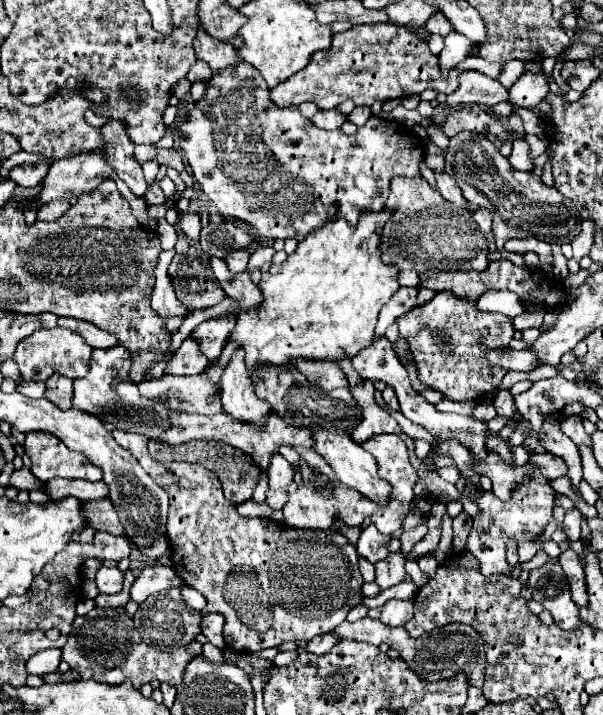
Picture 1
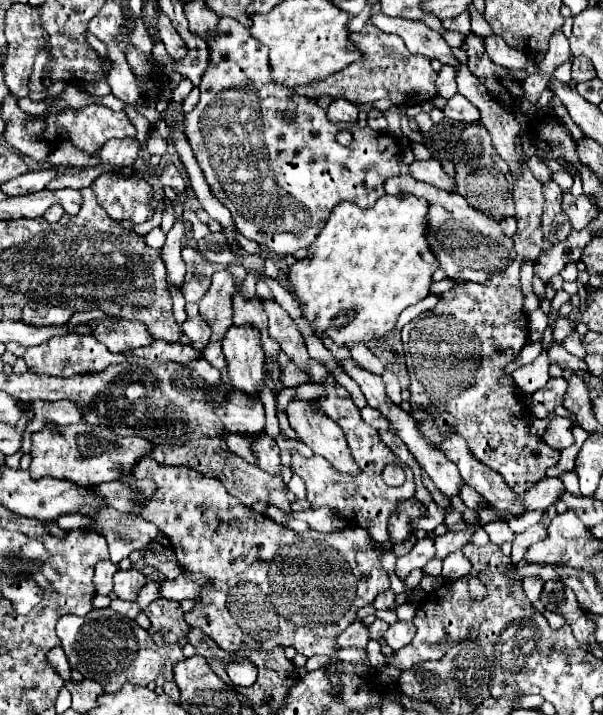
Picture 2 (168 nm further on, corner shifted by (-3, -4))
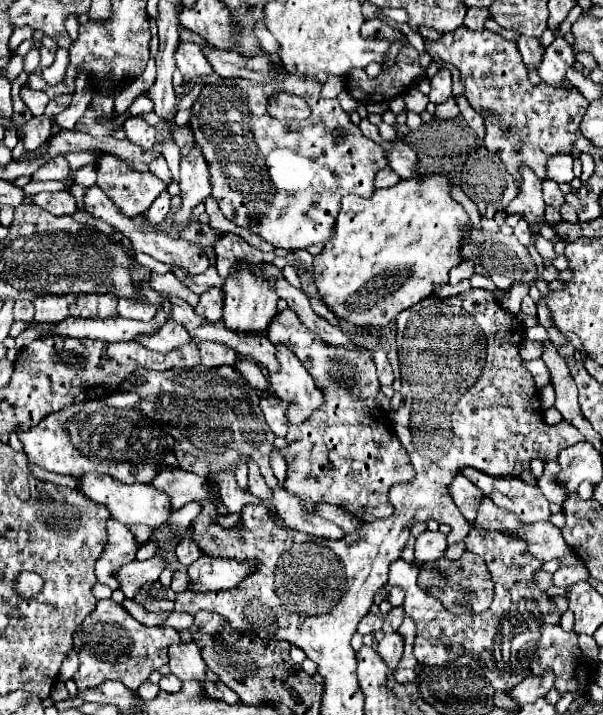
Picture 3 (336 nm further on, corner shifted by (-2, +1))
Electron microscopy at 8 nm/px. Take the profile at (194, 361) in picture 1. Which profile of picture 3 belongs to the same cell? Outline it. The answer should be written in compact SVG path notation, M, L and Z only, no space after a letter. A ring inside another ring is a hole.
M211 287L201 295L195 307L195 313L207 323L217 323L221 319L221 309L223 309L223 291L217 287Z

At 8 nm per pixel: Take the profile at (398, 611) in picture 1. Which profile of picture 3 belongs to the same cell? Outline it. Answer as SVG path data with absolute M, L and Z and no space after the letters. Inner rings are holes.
M397 631L385 633L383 639L379 639L379 655L383 657L383 661L387 663L387 667L391 671L395 671L401 655L403 655L403 647L405 647L405 637Z

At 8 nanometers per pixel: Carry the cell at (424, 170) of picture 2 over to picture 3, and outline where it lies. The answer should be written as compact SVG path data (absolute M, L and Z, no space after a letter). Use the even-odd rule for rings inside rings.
M395 139L395 147L387 153L387 159L389 159L389 167L401 175L401 179L413 179L413 177L421 177L421 171L419 171L419 157L417 153L401 143L399 139Z

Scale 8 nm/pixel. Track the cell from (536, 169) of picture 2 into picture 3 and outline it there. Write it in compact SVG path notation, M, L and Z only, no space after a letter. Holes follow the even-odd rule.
M553 155L547 161L547 177L555 183L573 181L573 157L571 155Z

